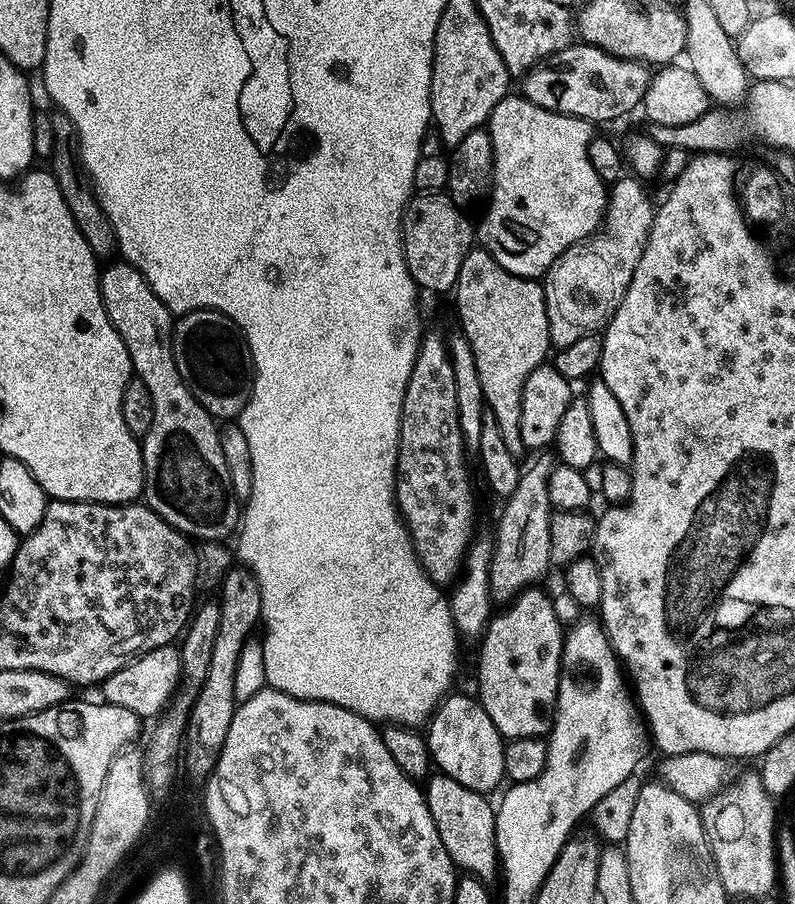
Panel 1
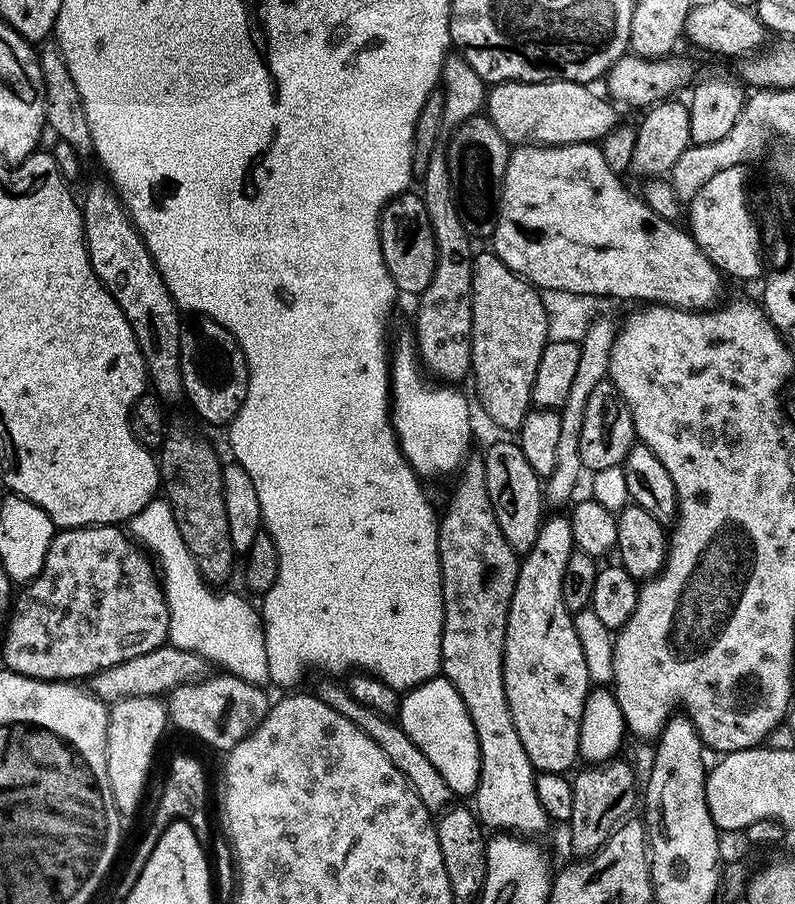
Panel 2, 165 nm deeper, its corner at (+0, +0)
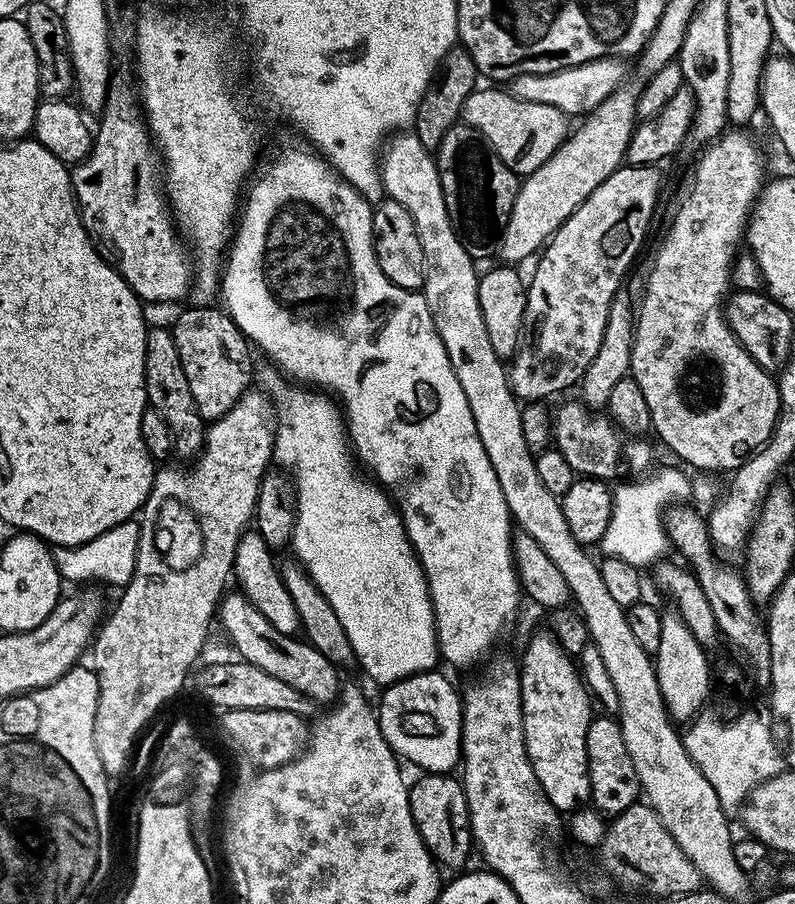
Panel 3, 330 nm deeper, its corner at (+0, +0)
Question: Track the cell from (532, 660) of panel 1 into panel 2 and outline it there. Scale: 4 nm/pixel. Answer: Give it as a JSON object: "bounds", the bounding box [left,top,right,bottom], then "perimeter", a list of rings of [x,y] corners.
{"bounds":[504,515,590,774],"perimeter":[[[567,515],[551,516],[541,523],[534,546],[529,552],[523,553],[520,560],[504,639],[504,685],[514,726],[518,726],[518,738],[522,738],[526,758],[530,758],[533,769],[537,773],[564,774],[572,763],[577,763],[580,754],[580,723],[584,704],[588,701],[590,681],[573,613],[568,611],[566,602],[562,602],[562,582],[567,577],[570,554],[574,551],[572,521]]]}

